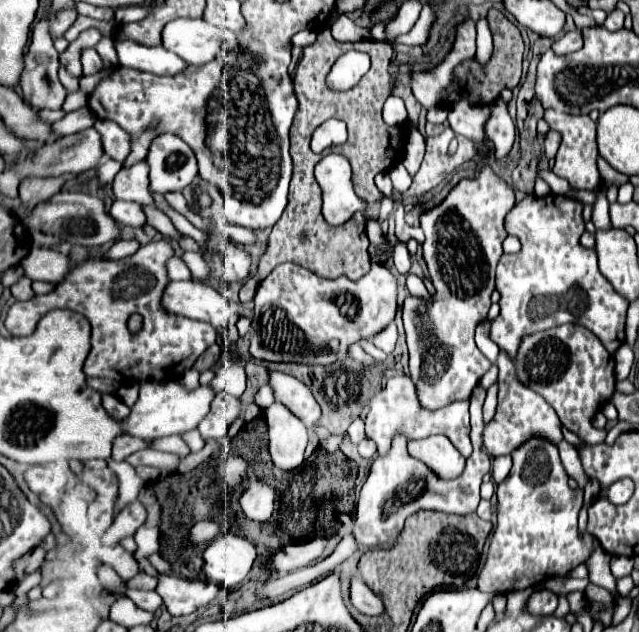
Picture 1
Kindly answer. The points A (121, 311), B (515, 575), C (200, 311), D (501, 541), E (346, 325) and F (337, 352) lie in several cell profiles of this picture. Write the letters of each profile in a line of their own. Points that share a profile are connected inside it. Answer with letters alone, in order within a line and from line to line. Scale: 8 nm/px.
A
B D
C
E F

